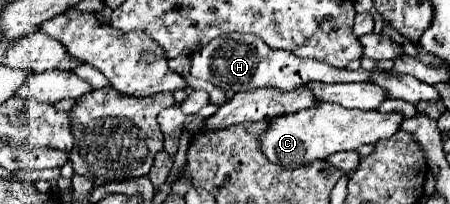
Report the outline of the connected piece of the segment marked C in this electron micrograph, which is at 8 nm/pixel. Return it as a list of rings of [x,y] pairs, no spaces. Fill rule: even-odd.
[[[319,103],[313,109],[303,109],[293,115],[275,117],[269,129],[261,137],[261,149],[271,163],[287,169],[309,165],[317,159],[327,159],[337,151],[359,149],[367,143],[377,143],[399,131],[403,121],[401,113],[381,113],[381,111],[361,111],[345,109],[335,103]]]

